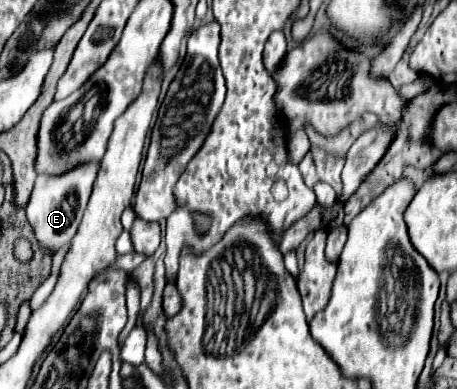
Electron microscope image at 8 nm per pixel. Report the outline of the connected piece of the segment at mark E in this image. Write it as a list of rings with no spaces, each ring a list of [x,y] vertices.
[[[82,163],[60,177],[40,175],[36,179],[32,197],[26,205],[26,217],[28,217],[28,223],[34,227],[34,235],[36,235],[38,243],[44,249],[56,253],[66,243],[70,243],[72,237],[76,235],[82,213],[86,209],[86,203],[88,203],[88,197],[92,191],[92,183],[98,173],[98,167],[100,167],[100,163]]]

